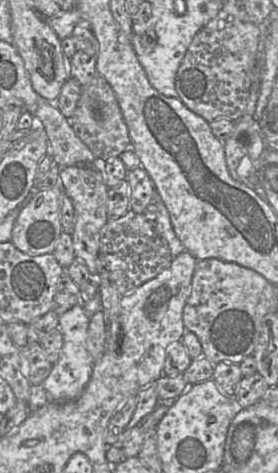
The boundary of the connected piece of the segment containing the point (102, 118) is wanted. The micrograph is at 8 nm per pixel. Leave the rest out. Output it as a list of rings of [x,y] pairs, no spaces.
[[[96,74],[92,80],[86,85],[82,86],[81,94],[77,106],[69,120],[75,134],[81,141],[87,145],[91,152],[95,155],[96,161],[104,162],[111,157],[119,157],[127,148],[132,148],[129,132],[122,111],[120,109],[116,95],[106,79]]]

